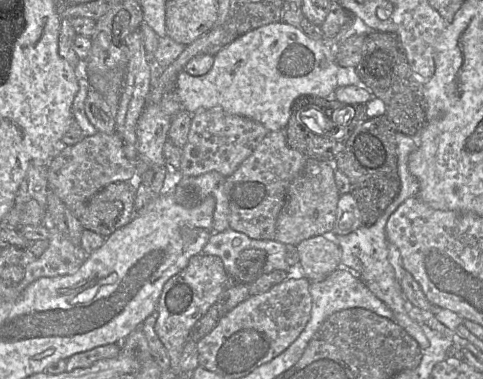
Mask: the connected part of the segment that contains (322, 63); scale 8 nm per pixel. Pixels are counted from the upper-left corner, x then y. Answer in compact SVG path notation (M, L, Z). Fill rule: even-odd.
M279 21L261 26L236 38L233 42L231 42L229 45L227 45L214 55L214 63L212 65L212 68L206 74L201 76L192 76L185 71L181 71L177 75L175 85L182 103L183 110L187 111L191 115L202 110L221 109L229 114L234 114L257 121L264 125L269 131L284 131L290 118L292 102L297 97L310 96L321 98L334 98L334 91L339 86L337 82L338 68L339 65L336 63L334 49L327 41L314 40L307 36L300 28L294 27L283 21Z

